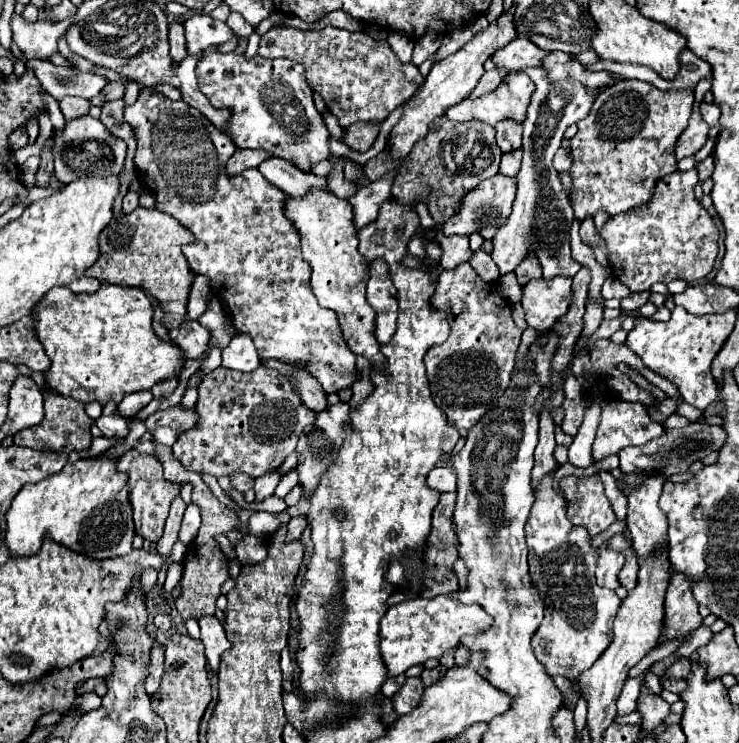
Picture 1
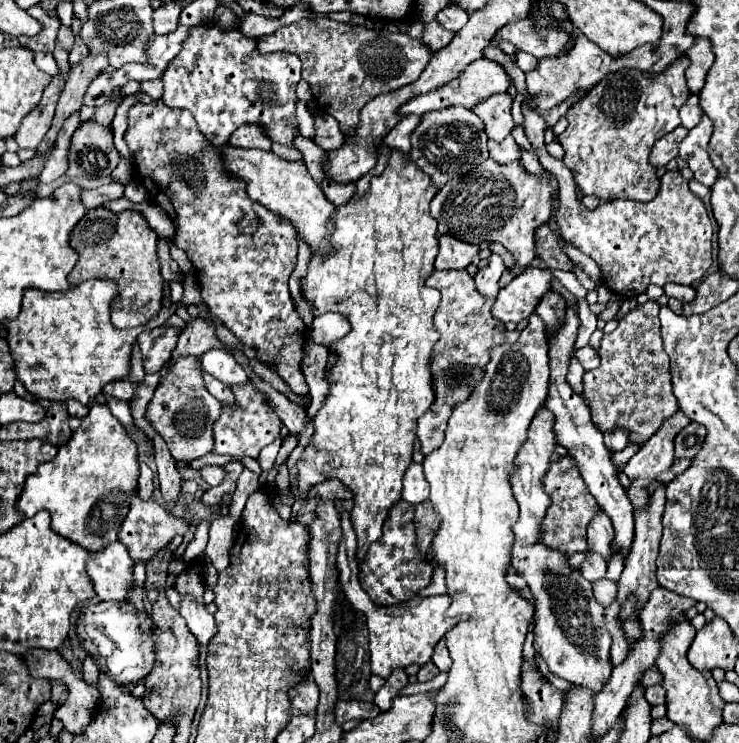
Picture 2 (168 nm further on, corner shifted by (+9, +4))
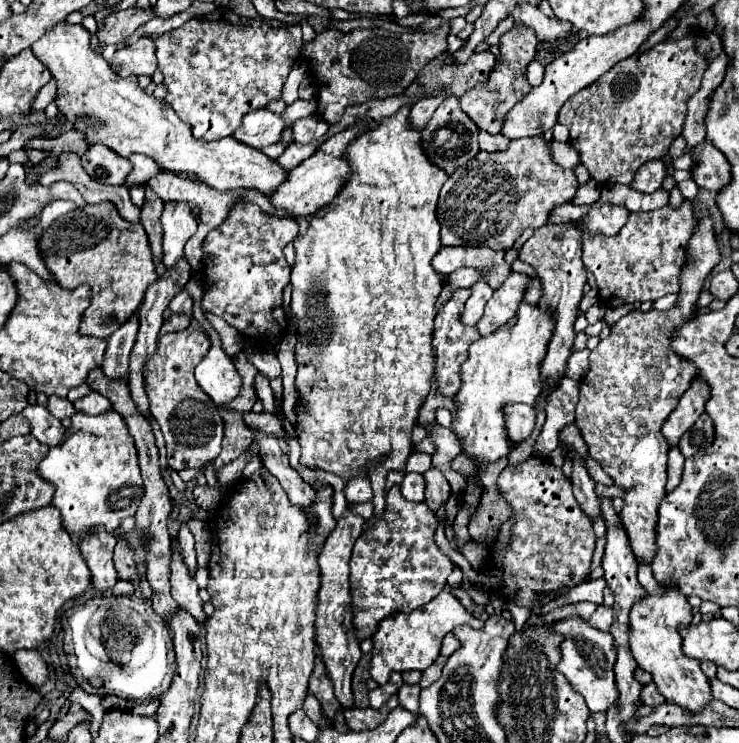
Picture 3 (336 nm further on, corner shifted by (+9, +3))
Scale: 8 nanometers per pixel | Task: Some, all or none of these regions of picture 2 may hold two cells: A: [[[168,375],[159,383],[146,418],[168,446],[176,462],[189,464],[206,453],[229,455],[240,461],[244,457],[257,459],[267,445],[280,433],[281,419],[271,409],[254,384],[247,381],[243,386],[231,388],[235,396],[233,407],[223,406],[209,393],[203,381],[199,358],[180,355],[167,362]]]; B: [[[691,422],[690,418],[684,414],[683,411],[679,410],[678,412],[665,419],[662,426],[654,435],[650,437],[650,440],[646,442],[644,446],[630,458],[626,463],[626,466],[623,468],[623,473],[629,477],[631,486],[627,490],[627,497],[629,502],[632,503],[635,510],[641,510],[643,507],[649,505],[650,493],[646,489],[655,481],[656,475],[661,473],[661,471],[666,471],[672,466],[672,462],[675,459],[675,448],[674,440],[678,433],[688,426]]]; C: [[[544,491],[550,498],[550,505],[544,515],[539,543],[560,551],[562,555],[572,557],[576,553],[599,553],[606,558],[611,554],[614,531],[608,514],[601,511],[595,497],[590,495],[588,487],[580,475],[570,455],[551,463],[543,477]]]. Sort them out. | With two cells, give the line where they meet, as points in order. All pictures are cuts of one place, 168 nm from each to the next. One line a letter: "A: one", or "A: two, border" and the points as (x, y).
A: two, border (223, 406), (212, 427), (212, 451)
B: one
C: two, border (599, 508), (586, 525), (586, 540), (589, 553)

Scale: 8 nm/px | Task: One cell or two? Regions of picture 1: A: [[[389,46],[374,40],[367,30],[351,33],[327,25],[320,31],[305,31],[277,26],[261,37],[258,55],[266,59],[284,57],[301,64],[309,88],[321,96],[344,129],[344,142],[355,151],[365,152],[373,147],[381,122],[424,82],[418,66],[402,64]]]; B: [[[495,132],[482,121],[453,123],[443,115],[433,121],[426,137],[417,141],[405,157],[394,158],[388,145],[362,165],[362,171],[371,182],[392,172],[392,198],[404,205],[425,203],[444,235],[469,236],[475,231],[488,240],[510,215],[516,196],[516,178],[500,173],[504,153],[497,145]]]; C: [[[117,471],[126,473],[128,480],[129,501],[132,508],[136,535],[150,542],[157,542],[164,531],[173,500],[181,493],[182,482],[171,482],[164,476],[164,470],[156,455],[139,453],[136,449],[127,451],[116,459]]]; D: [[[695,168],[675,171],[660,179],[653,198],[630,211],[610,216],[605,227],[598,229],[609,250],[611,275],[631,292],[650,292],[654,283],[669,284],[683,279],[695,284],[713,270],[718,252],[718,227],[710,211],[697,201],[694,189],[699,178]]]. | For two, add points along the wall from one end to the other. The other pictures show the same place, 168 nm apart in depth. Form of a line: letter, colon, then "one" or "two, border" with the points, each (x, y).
A: two, border (380, 122), (357, 121), (350, 123), (344, 130)
B: two, border (499, 173), (485, 179), (468, 192), (461, 199), (459, 208), (447, 222), (440, 226)
C: one
D: one

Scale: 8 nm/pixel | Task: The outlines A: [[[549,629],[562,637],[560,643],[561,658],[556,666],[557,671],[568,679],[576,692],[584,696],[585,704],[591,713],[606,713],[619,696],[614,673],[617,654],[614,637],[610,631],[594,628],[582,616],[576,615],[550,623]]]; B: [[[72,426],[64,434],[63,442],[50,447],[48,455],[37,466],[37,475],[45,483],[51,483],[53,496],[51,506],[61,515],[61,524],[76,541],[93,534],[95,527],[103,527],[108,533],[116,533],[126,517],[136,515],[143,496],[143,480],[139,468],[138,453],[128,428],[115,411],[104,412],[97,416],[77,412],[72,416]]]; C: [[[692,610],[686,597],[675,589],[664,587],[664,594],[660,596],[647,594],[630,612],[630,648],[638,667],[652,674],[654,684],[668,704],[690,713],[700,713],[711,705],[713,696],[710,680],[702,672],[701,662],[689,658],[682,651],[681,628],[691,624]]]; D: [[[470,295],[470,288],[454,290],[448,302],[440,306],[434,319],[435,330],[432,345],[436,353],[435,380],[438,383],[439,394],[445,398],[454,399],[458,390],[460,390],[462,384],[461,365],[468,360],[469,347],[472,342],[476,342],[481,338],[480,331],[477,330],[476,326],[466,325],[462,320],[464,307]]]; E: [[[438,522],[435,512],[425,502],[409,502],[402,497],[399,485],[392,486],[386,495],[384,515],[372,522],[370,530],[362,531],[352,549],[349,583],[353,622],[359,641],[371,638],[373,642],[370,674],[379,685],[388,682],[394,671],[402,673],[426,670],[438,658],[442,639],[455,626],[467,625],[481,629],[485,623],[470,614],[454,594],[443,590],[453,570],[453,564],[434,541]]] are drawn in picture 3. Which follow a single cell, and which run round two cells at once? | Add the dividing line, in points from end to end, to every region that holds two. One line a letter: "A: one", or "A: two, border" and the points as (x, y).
A: one
B: one
C: one
D: one
E: two, border (443, 590), (407, 613), (398, 611), (383, 617), (376, 624), (371, 637)

